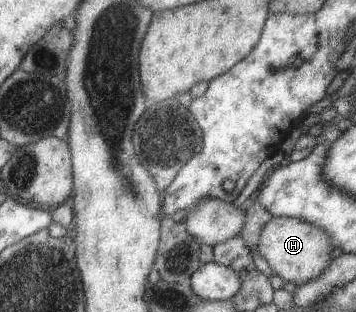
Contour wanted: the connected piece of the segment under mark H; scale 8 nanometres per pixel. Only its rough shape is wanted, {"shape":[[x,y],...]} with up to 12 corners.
{"shape":[[271,216],[259,254],[297,286],[331,261],[322,228]]}

